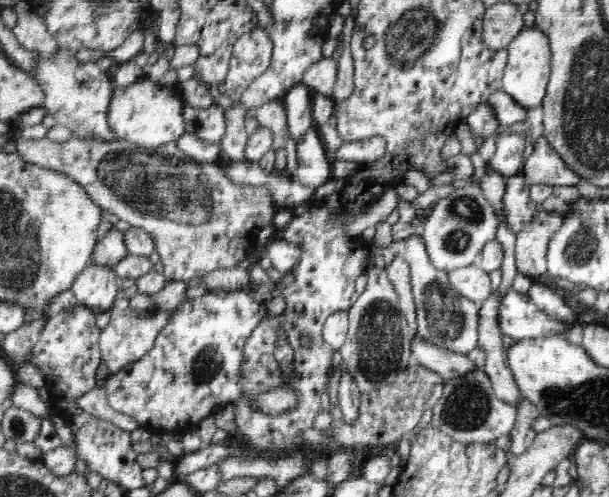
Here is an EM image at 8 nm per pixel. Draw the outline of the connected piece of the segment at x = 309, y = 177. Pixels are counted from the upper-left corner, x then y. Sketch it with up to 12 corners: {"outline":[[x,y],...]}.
{"outline":[[317,125],[299,138],[299,182],[316,188],[333,179]]}

